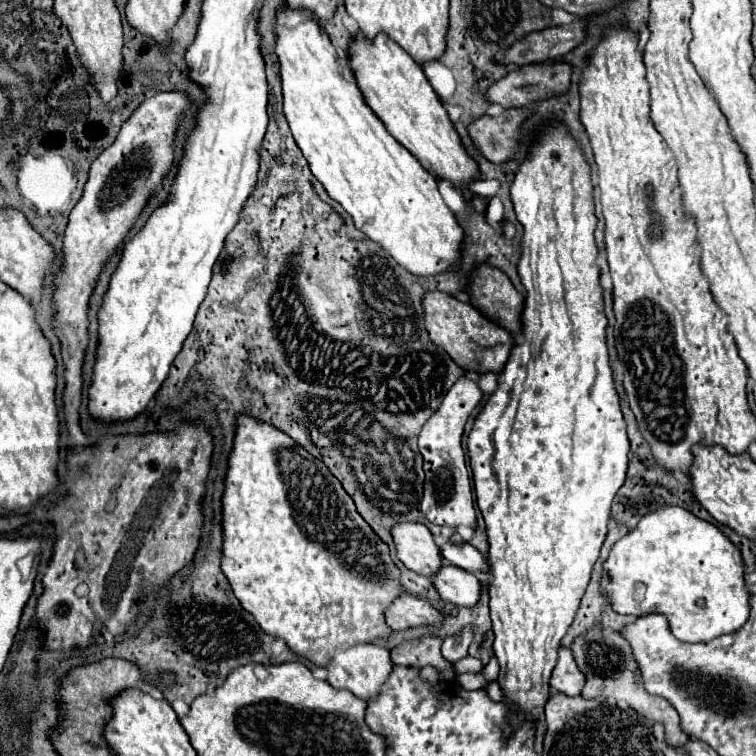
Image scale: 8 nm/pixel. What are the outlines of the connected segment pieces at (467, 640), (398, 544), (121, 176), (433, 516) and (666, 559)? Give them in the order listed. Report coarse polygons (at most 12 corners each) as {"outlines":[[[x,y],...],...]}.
{"outlines":[[[467,626],[457,636],[447,636],[441,654],[449,662],[467,656],[473,630]],[[425,524],[391,528],[397,558],[431,578],[441,568],[439,546]],[[183,92],[145,100],[91,166],[53,286],[65,416],[87,304],[173,164]],[[457,380],[419,432],[433,524],[475,528],[461,436],[481,402]],[[679,506],[613,544],[601,592],[681,642],[749,616],[741,552]]]}

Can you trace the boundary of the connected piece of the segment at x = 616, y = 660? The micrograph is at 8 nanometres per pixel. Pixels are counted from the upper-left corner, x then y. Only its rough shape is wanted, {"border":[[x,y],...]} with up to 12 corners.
{"border":[[591,628],[571,642],[583,698],[615,698],[661,722],[681,746],[677,710],[651,696],[621,632]]}

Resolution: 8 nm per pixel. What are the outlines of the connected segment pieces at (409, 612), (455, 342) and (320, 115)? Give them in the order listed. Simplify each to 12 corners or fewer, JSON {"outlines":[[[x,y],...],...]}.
{"outlines":[[[401,594],[385,610],[391,630],[435,626],[441,614],[429,602]],[[445,292],[423,296],[425,330],[463,370],[503,370],[505,328]],[[277,8],[283,114],[313,176],[417,276],[463,230],[313,12]]]}

